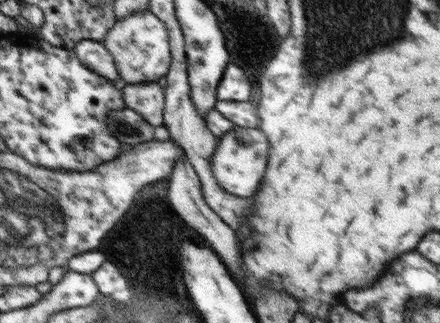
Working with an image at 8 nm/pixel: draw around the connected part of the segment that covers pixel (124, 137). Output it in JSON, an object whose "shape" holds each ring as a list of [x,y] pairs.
{"shape":[[[132,109],[110,111],[106,120],[111,135],[114,135],[120,143],[136,146],[154,139],[154,127]]]}

